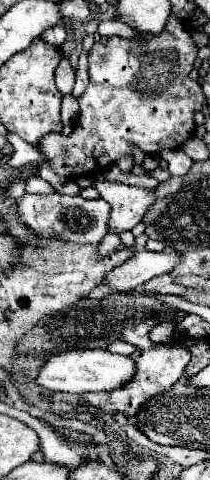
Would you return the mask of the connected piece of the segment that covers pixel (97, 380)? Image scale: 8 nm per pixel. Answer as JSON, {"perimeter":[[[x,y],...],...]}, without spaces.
{"perimeter":[[[66,350],[50,356],[36,376],[36,384],[52,392],[102,392],[124,386],[134,374],[134,360],[130,356],[110,354],[106,350]]]}

